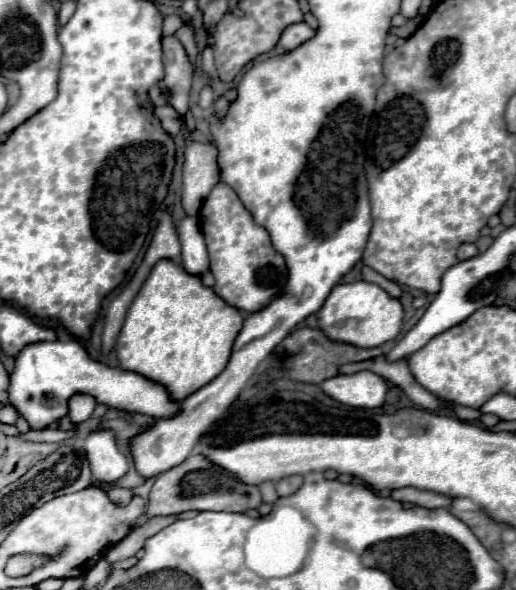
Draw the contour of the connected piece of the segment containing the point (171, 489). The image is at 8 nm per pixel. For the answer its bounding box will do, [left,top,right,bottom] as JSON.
[148,454,262,516]

